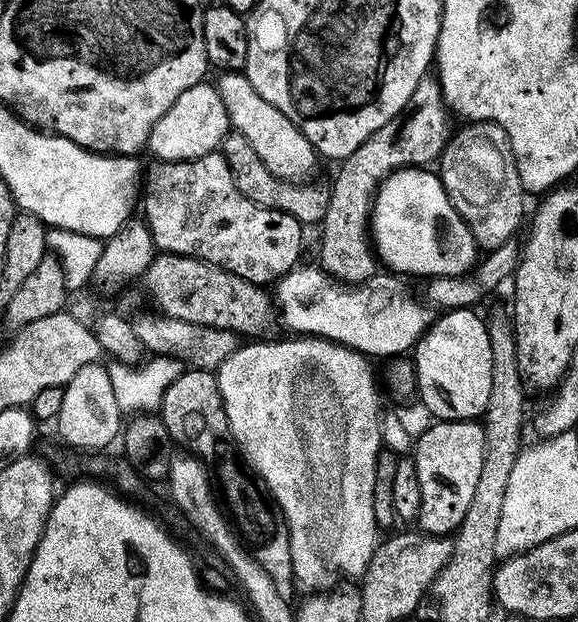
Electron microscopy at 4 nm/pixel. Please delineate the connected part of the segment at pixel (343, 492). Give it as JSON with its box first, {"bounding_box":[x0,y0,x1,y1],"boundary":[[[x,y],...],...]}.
{"bounding_box":[217,336,384,592],"boundary":[[[290,336],[287,342],[270,342],[271,340],[250,340],[247,344],[239,345],[238,350],[232,352],[230,356],[222,364],[220,364],[217,370],[217,380],[218,388],[220,390],[220,396],[223,398],[223,408],[224,412],[227,413],[227,428],[229,430],[229,437],[234,437],[234,442],[238,445],[238,450],[240,453],[246,457],[245,465],[251,470],[255,470],[258,475],[260,475],[263,480],[268,484],[268,488],[272,492],[272,496],[280,504],[280,508],[284,512],[284,520],[288,524],[288,532],[290,533],[290,547],[292,548],[292,568],[294,569],[294,581],[296,583],[297,589],[302,592],[316,592],[320,589],[329,587],[331,585],[330,577],[333,574],[343,574],[341,577],[346,580],[358,580],[361,579],[363,572],[368,568],[368,564],[372,560],[374,555],[374,547],[376,545],[376,527],[373,518],[373,500],[372,500],[372,490],[375,483],[375,473],[376,473],[376,460],[377,456],[384,449],[383,441],[380,434],[380,424],[381,416],[383,413],[383,407],[378,407],[378,390],[380,394],[380,386],[376,381],[376,370],[372,367],[371,359],[367,358],[365,354],[359,354],[356,350],[349,350],[347,346],[341,346],[339,342],[331,342],[328,338],[319,338],[317,336]]]}

